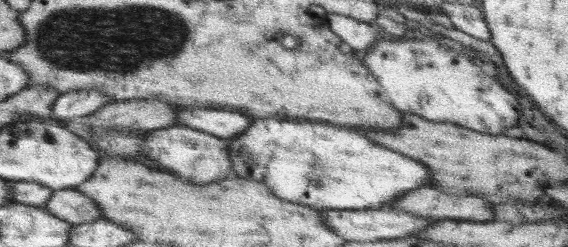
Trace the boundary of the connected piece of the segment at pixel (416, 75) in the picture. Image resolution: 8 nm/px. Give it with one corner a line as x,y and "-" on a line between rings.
411,35
396,40
380,36
370,46
366,63
374,69
378,85
382,85
383,92
398,109
418,113
428,121
450,121
494,135
518,123
522,113
519,100
474,65
467,54
450,50
435,38
418,39

